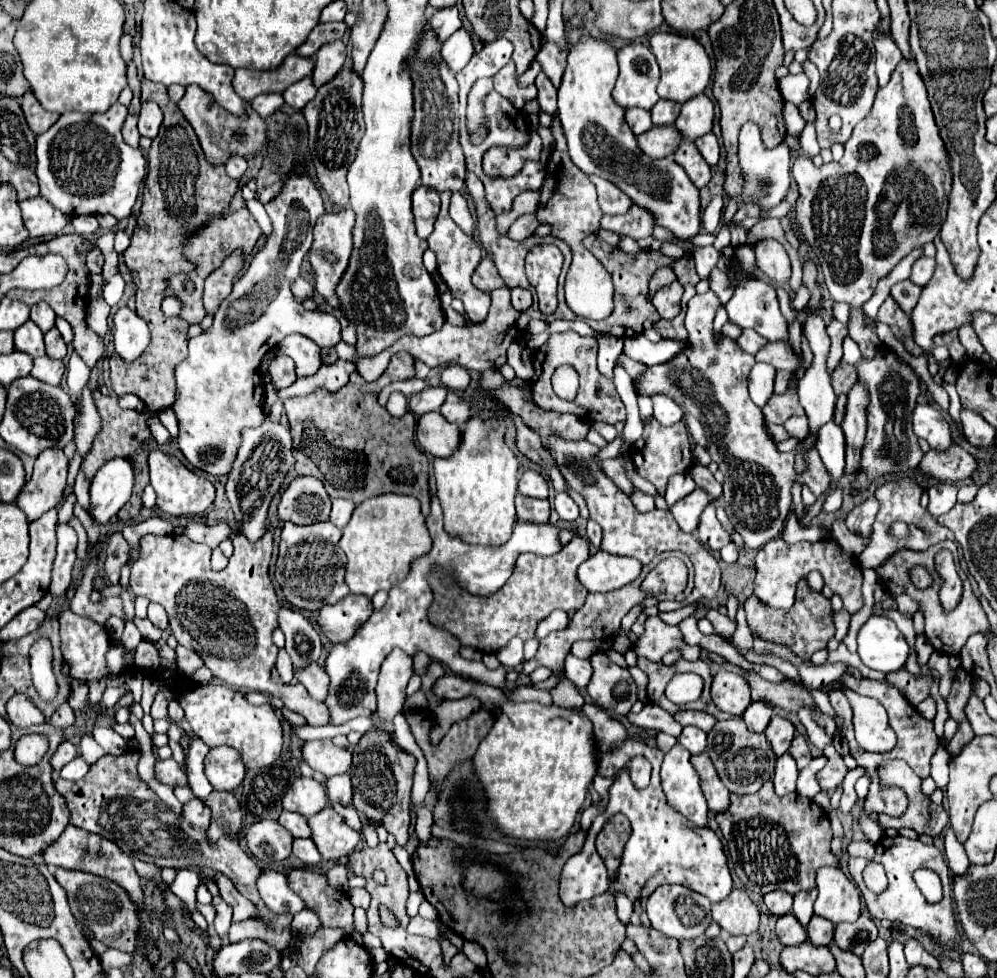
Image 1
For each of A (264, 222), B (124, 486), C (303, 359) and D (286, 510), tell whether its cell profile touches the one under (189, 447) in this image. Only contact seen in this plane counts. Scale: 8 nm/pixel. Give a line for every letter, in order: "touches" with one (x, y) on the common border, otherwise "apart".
A: touches (270, 220)
B: apart
C: touches (304, 337)
D: apart

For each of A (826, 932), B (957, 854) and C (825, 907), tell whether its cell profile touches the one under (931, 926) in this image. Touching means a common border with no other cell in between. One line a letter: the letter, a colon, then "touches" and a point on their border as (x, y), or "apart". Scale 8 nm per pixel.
A: apart
B: touches (947, 863)
C: touches (857, 886)

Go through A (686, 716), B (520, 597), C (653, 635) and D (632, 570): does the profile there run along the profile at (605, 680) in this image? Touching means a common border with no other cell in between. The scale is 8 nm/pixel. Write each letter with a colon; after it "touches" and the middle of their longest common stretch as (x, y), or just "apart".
A: apart
B: apart
C: apart
D: apart

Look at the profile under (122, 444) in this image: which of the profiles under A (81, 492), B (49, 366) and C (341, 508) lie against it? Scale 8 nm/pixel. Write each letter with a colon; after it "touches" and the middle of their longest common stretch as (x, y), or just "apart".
A: touches (84, 475)
B: apart
C: apart

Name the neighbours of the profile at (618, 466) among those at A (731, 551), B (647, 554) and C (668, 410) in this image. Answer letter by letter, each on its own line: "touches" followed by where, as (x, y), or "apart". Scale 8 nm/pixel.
A: apart
B: touches (613, 481)
C: apart

